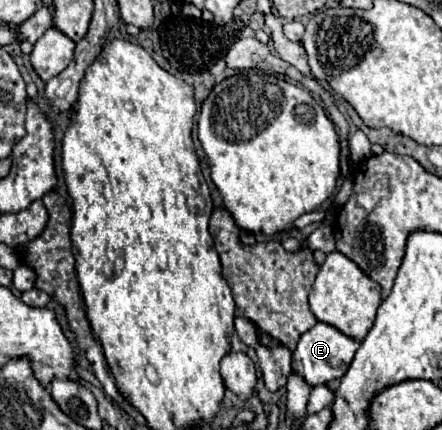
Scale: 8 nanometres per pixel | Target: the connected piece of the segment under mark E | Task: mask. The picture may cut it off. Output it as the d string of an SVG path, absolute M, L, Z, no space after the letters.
M318 322L316 326L312 326L308 332L304 332L292 352L292 370L296 374L300 374L310 386L318 386L318 384L328 384L330 380L338 380L340 376L344 376L348 364L352 362L352 356L356 354L356 348L360 344L348 336L344 336L340 330L336 330L330 324Z

